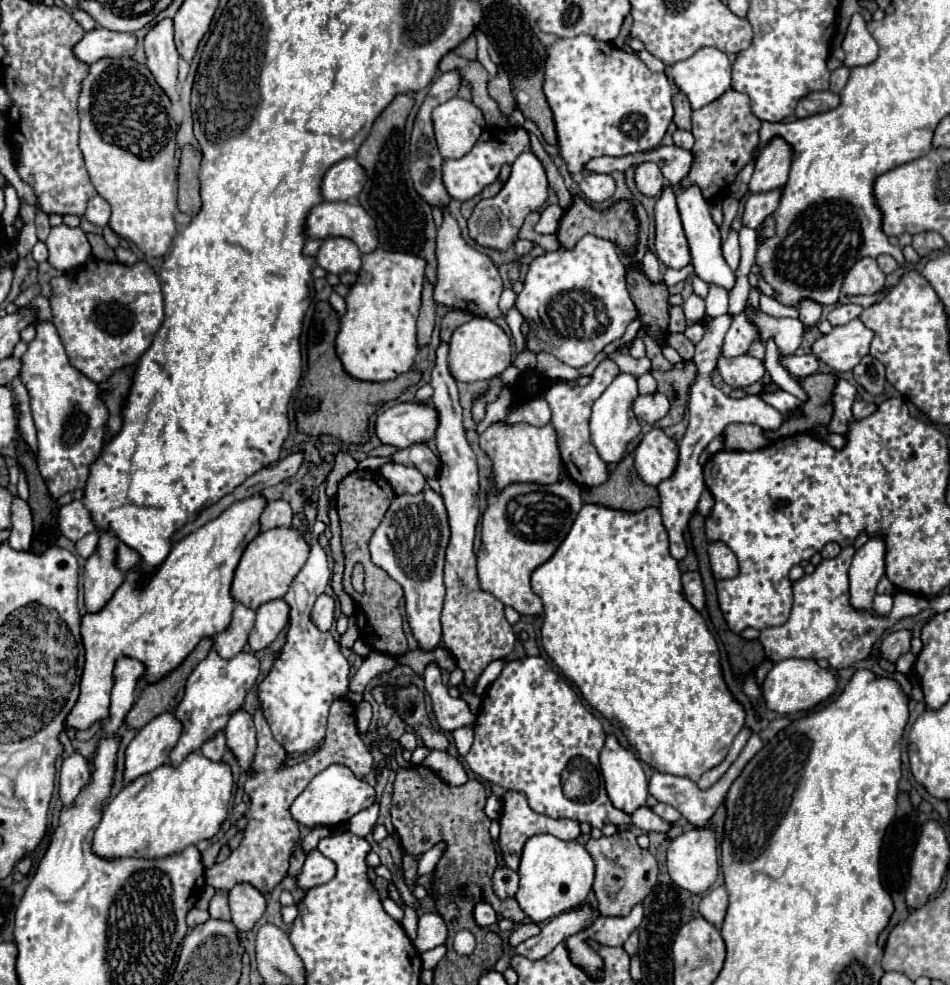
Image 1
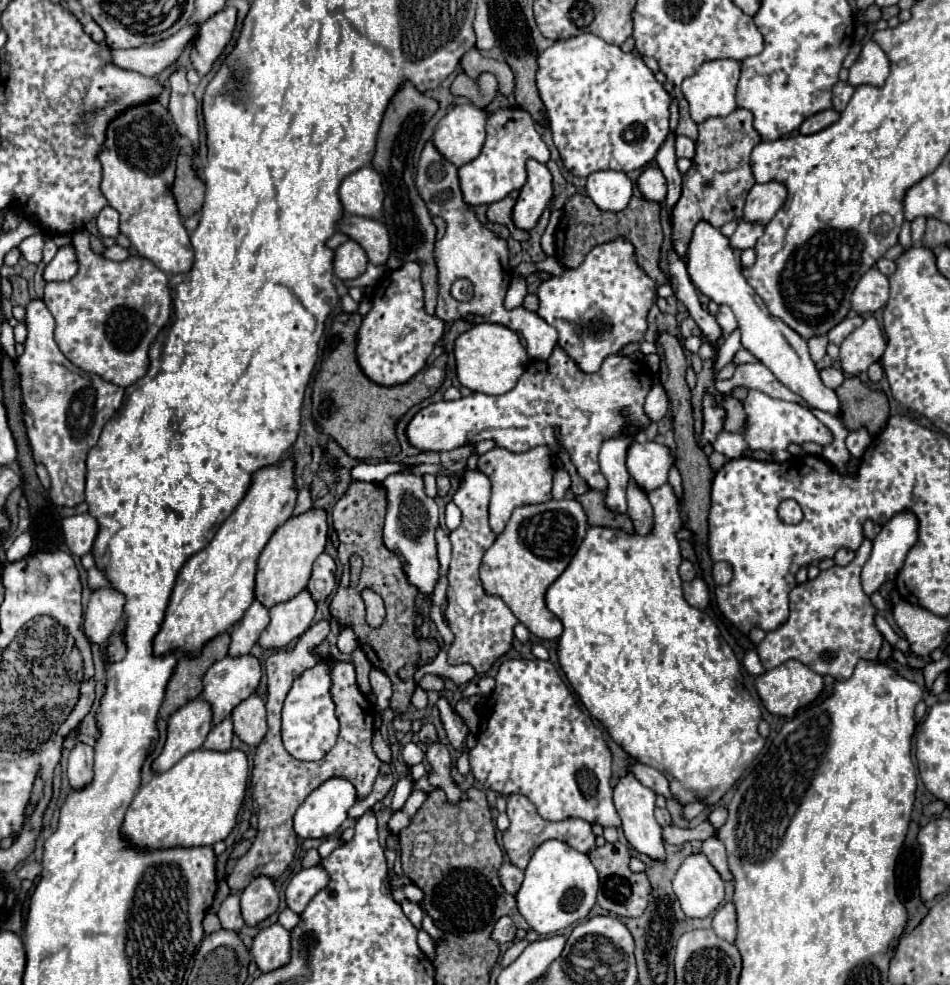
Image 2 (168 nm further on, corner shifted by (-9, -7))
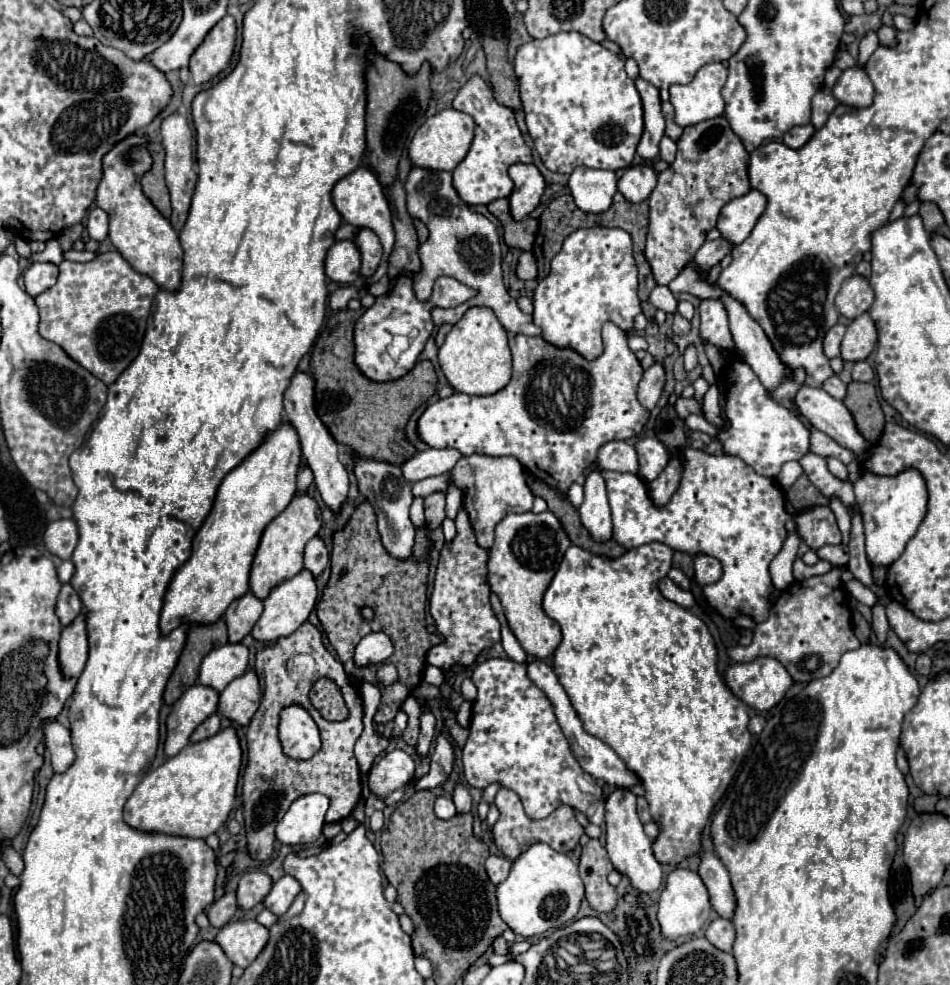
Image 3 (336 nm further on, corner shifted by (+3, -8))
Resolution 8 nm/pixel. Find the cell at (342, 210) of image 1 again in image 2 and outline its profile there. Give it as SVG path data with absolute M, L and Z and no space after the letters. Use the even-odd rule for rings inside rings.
M348 214L338 222L338 232L344 232L352 240L356 240L366 250L372 264L386 264L390 256L390 238L382 222Z

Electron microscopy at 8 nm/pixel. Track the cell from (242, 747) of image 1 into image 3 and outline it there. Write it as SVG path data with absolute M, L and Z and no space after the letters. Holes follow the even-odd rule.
M246 671L242 677L234 679L222 693L218 701L218 713L226 719L246 727L260 703L260 685L254 671Z

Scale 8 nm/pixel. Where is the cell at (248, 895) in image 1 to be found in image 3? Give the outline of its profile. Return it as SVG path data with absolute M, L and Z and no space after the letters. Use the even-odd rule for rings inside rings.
M250 871L250 873L242 875L238 889L236 889L238 907L244 911L250 911L252 907L256 907L258 903L264 901L270 887L272 887L272 879L266 873Z

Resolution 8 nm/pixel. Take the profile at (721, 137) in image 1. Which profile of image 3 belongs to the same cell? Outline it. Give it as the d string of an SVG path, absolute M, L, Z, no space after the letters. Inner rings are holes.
M720 115L684 129L684 135L678 141L678 155L670 165L672 170L658 173L657 185L648 197L650 229L646 259L652 265L658 285L668 285L694 257L694 253L706 241L706 233L716 227L722 207L734 197L750 191L746 165L748 151L738 135L730 129L726 117Z

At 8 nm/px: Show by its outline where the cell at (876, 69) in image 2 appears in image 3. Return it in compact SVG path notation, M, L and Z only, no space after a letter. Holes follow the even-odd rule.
M860 65L844 69L834 85L834 97L850 107L868 107L874 97L874 85L866 69Z

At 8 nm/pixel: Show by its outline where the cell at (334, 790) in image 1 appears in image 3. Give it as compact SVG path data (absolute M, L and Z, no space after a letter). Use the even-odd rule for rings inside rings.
M308 793L296 799L276 827L276 839L286 845L314 843L322 835L330 799L322 793Z

